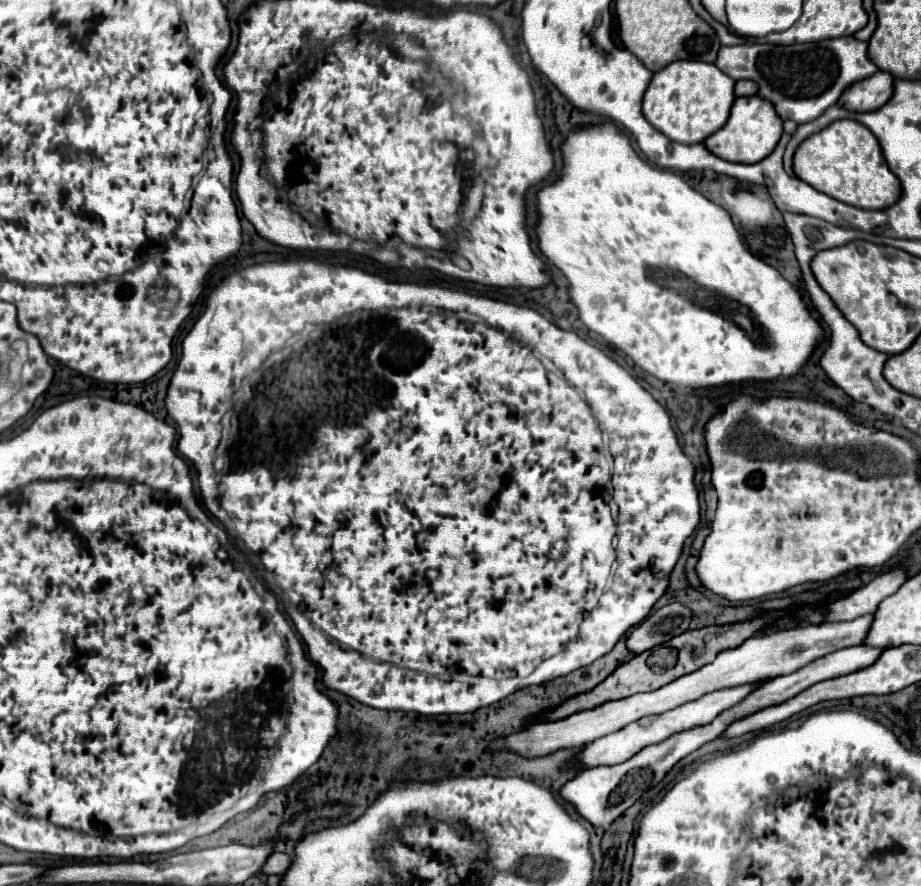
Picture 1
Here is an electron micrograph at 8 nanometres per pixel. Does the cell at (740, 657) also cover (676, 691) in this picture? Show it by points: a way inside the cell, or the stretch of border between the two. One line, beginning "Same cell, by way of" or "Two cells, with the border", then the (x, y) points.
Same cell, by way of (708, 678)

